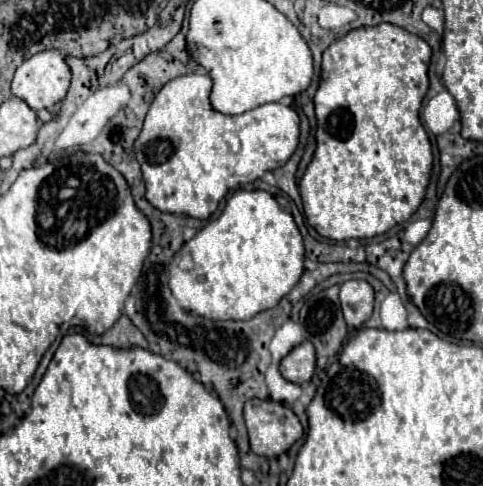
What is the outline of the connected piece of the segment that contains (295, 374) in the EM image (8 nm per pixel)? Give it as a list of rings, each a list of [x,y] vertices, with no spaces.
[[[302,342],[298,344],[286,358],[280,362],[280,374],[294,382],[294,384],[304,384],[310,382],[312,374],[316,368],[316,354],[312,342]]]

